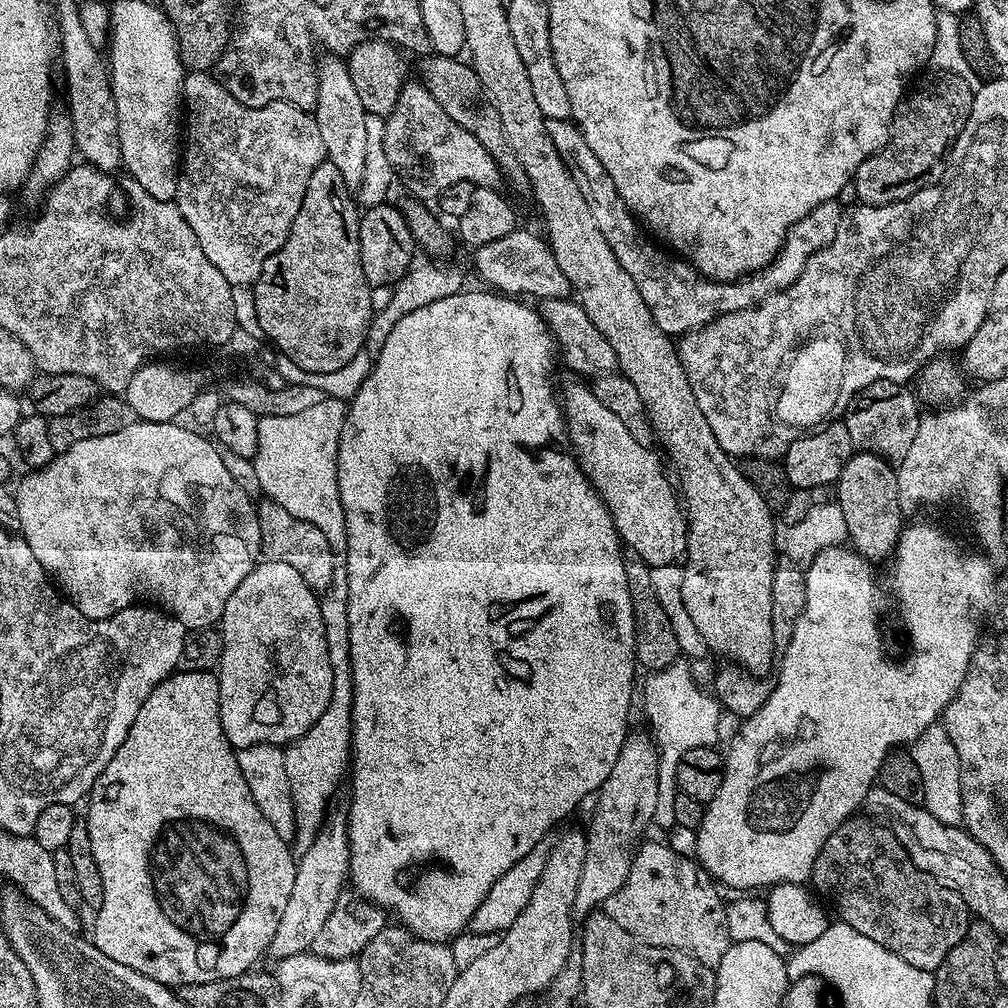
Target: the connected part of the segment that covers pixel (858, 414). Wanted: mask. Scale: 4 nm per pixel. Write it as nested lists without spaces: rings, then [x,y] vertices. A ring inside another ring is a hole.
[[[879,380],[855,396],[844,412],[842,422],[846,426],[846,434],[850,434],[853,449],[878,454],[889,462],[898,462],[910,451],[918,434],[921,415],[922,405],[911,387]]]

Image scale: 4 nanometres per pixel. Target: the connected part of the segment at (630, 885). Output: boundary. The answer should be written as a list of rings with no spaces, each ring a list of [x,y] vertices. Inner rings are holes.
[[[656,840],[650,841],[649,844],[641,843],[622,890],[618,890],[618,894],[607,900],[602,908],[610,918],[614,918],[614,922],[618,922],[618,926],[622,926],[622,930],[626,930],[643,944],[685,952],[706,967],[715,969],[716,965],[722,962],[722,954],[726,954],[729,944],[733,943],[726,926],[726,901],[721,898],[717,885],[708,873],[701,869],[691,855],[688,856],[683,856],[682,853],[675,852],[670,845],[659,844]]]

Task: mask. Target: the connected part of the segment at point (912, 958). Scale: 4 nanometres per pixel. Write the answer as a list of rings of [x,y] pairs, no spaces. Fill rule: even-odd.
[[[867,814],[842,822],[826,838],[826,846],[822,846],[814,862],[810,884],[836,907],[841,921],[910,962],[920,974],[935,973],[942,966],[946,954],[962,942],[970,923],[964,899],[950,886],[942,886],[930,873],[914,866],[893,832]]]

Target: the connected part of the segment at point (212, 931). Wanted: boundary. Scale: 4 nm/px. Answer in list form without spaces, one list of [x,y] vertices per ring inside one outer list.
[[[177,670],[167,676],[150,693],[146,702],[142,702],[142,710],[138,710],[138,718],[134,718],[134,726],[130,726],[122,746],[118,746],[114,758],[110,758],[106,770],[102,770],[102,774],[96,779],[91,792],[86,797],[86,805],[88,804],[86,823],[90,834],[90,850],[94,854],[98,874],[102,874],[104,887],[104,901],[97,915],[104,916],[96,920],[96,933],[90,936],[91,943],[95,944],[102,954],[106,954],[106,958],[114,958],[114,962],[122,966],[130,966],[130,970],[138,970],[160,984],[183,986],[243,976],[255,965],[252,963],[260,955],[268,952],[270,942],[274,938],[274,930],[278,930],[278,921],[282,919],[286,902],[290,899],[290,890],[294,890],[296,860],[294,855],[292,856],[293,849],[289,841],[278,838],[274,826],[266,822],[262,810],[258,810],[254,798],[250,798],[250,786],[246,786],[246,778],[242,778],[242,770],[238,770],[236,753],[237,749],[232,747],[226,734],[223,733],[222,719],[219,718],[217,673]]]

